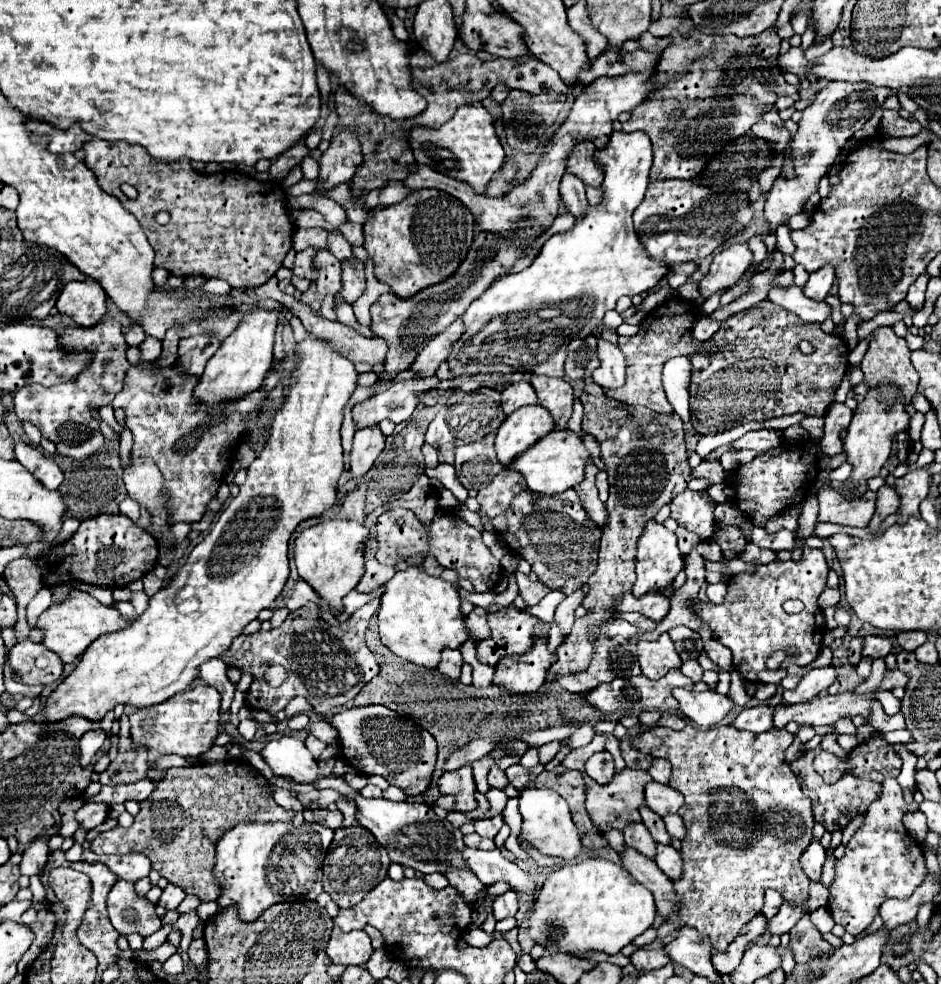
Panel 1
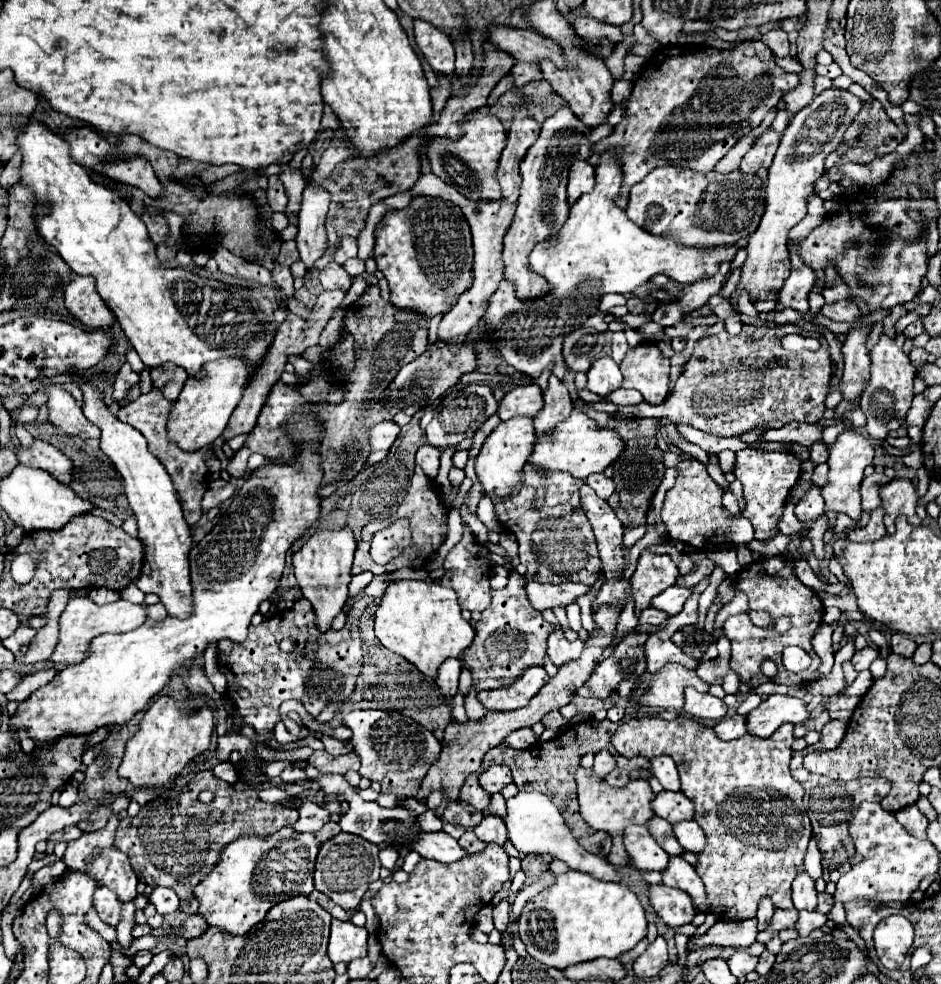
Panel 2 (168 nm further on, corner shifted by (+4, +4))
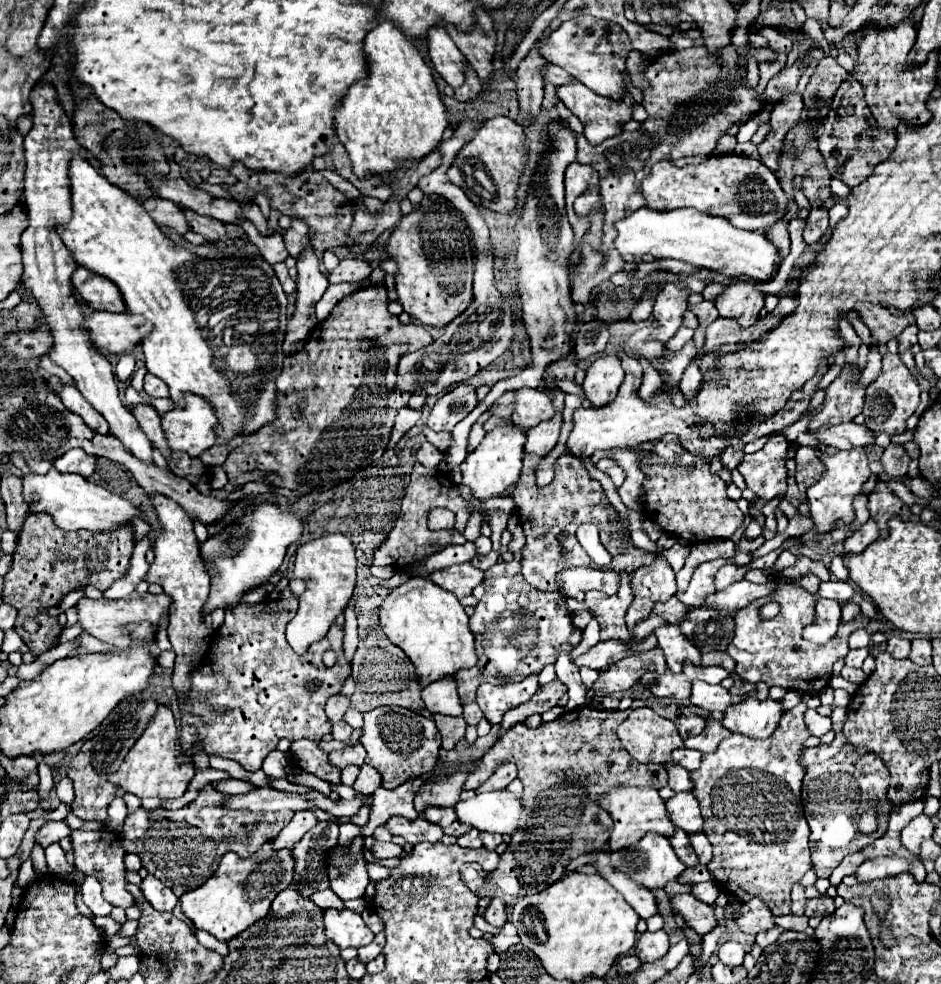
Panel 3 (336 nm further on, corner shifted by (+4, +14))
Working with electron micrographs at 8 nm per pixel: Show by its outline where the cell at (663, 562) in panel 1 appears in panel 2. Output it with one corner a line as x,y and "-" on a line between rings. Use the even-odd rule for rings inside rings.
644,550
638,560
636,572
630,578
636,616
640,616
640,612
648,608
652,604
652,598
664,592
664,588
674,586
676,578
678,568
670,560
670,556
658,556
650,550

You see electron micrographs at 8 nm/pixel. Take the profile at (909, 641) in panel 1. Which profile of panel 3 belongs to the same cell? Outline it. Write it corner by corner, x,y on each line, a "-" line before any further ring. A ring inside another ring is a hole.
892,636
888,640
888,648
890,654
894,654
896,658
908,658
910,656
910,640
900,638
900,636

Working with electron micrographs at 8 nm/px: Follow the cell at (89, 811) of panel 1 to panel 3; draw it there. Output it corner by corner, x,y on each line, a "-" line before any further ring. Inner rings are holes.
64,820
46,822
46,824
38,830
38,834
36,834
36,842
40,842
42,848
46,848
46,846
50,846
50,844
54,844
54,842
70,836
70,832
72,832
72,830
70,830
70,826
68,826

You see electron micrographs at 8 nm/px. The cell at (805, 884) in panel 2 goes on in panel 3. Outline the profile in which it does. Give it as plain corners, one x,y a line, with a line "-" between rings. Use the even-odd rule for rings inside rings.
796,882
792,886
792,914
804,914
806,902
808,902
808,898
806,898
804,886
800,882

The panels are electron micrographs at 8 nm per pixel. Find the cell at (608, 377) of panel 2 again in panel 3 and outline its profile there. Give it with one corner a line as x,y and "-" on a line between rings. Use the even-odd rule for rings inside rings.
604,354
598,356
586,370
584,378
584,394
592,402
592,406
602,408
616,398
616,392
624,380
624,370
620,366
618,356

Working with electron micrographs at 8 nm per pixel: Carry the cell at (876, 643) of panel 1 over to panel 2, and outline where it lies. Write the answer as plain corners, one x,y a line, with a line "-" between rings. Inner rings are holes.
864,648
864,650
860,650
860,652
856,652
854,656
852,656
852,666
854,666
854,670
856,672
862,672
862,670
868,670
870,668
870,664
872,664
872,660
878,656
878,650
876,648

